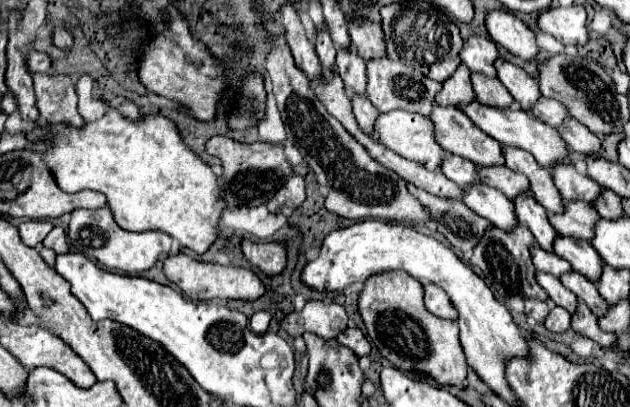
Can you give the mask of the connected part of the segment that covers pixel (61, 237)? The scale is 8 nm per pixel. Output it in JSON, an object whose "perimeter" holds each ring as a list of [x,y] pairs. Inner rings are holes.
{"perimeter":[[[55,226],[51,232],[49,232],[49,236],[41,242],[45,248],[51,248],[51,250],[55,250],[55,254],[65,254],[67,250],[69,250],[69,246],[67,246],[67,238],[65,238],[65,232],[63,232],[63,228],[59,228],[59,226]]]}

